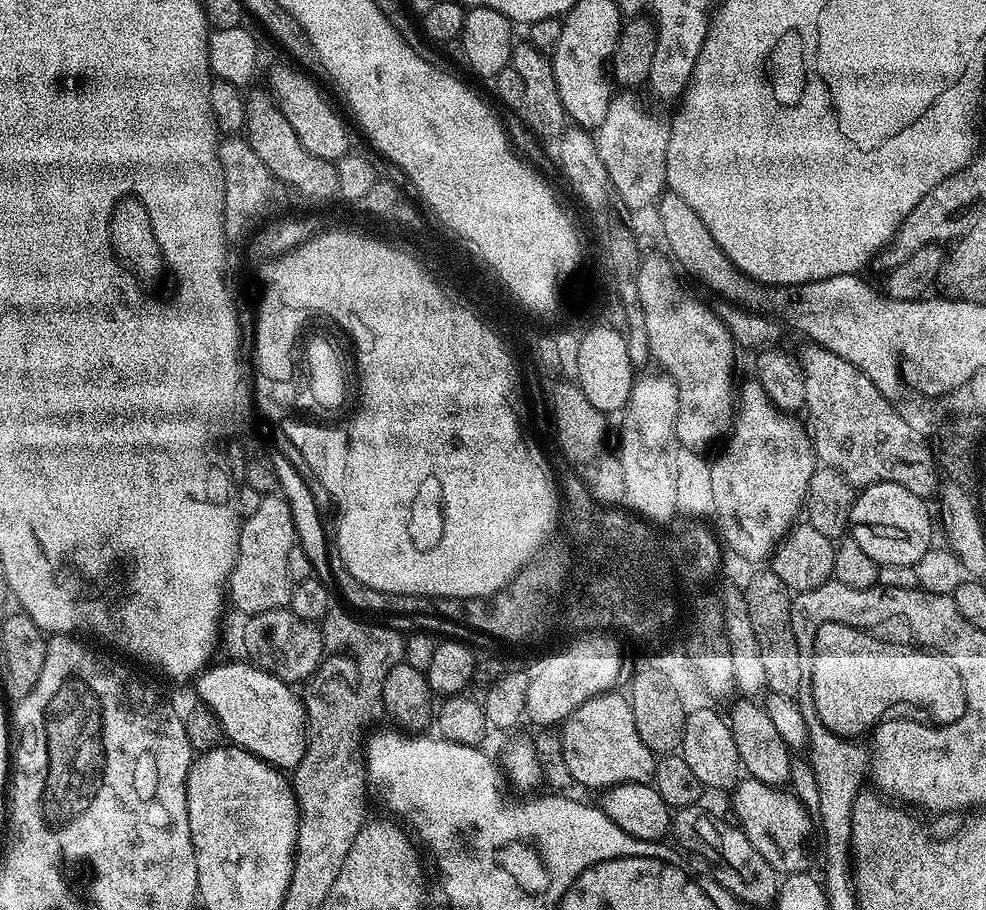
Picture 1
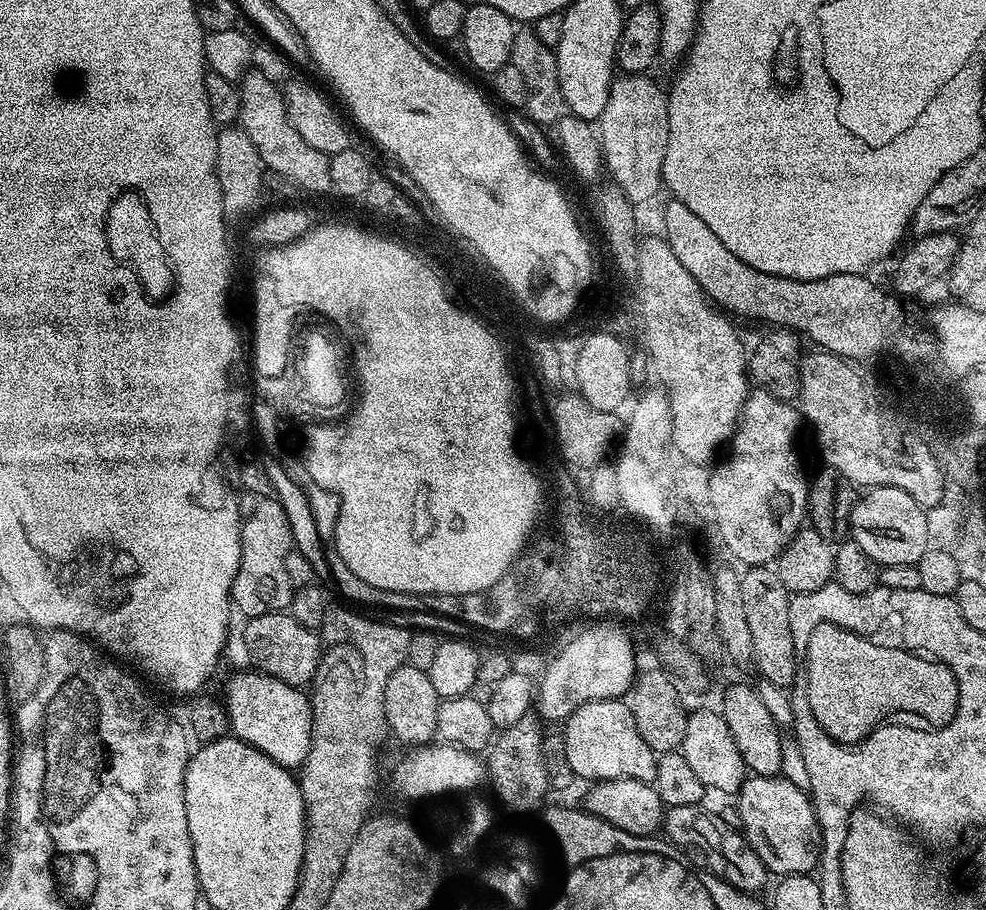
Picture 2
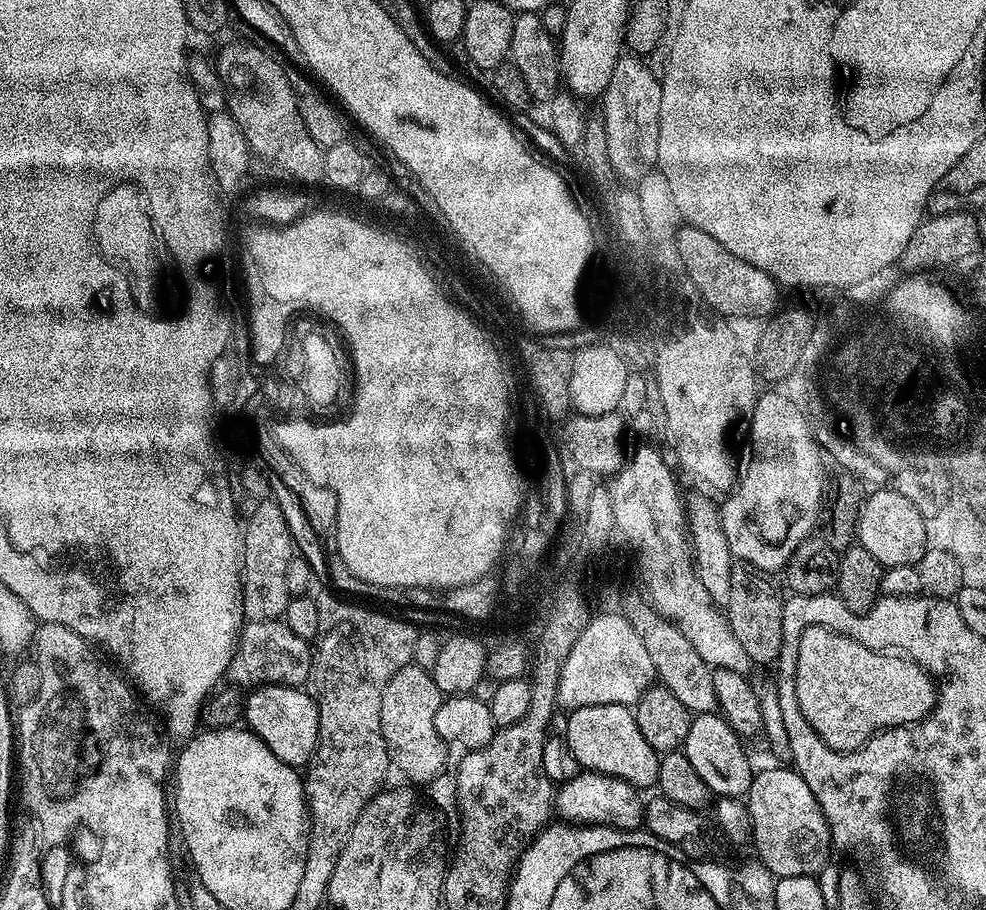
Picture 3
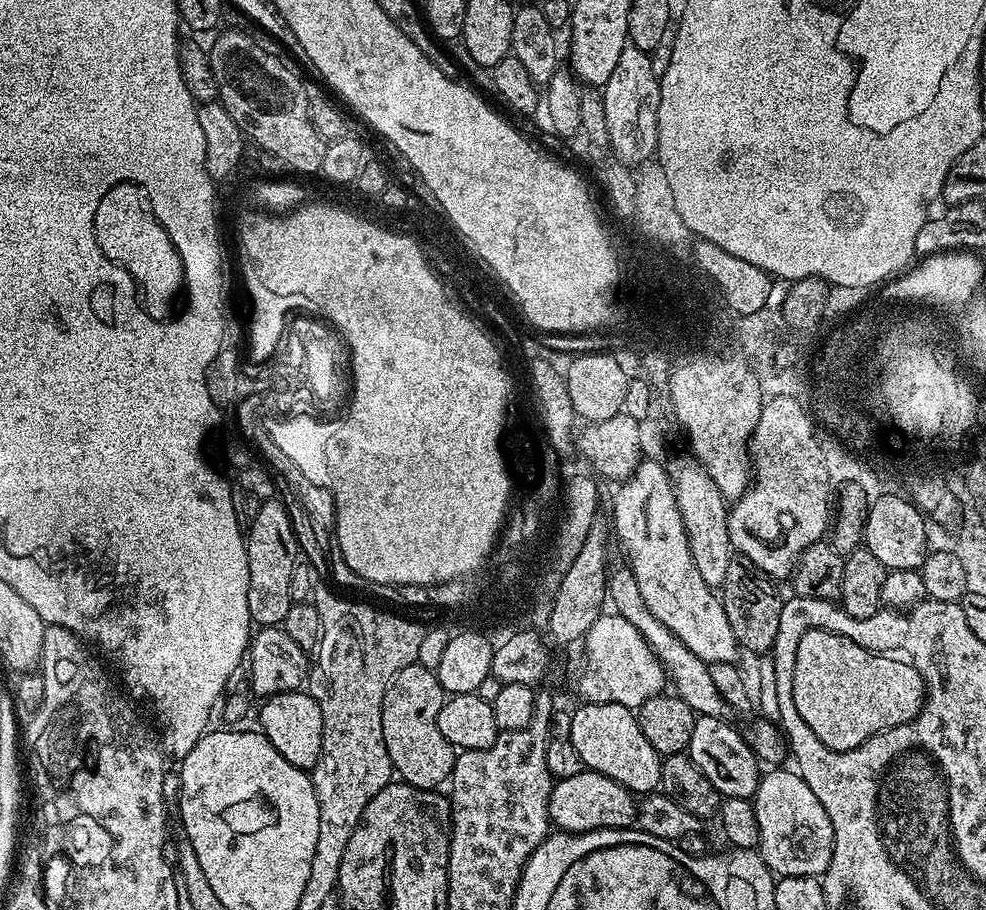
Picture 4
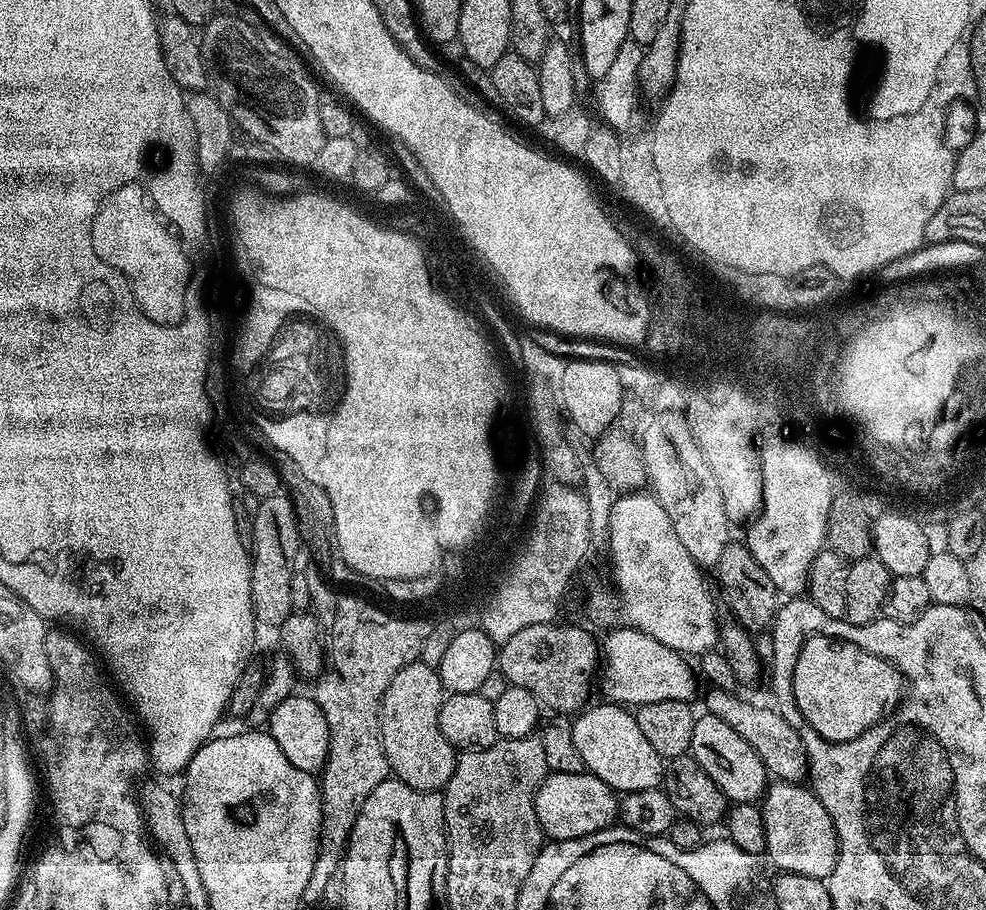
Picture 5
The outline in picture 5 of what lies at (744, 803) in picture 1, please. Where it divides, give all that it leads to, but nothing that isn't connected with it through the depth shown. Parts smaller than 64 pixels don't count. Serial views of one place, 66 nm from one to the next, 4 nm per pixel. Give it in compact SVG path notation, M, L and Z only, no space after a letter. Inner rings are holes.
M777 779L769 783L762 797L766 846L764 852L781 873L802 874L815 880L827 881L838 858L838 842L834 822L826 814L826 806L811 787L803 783L788 783Z

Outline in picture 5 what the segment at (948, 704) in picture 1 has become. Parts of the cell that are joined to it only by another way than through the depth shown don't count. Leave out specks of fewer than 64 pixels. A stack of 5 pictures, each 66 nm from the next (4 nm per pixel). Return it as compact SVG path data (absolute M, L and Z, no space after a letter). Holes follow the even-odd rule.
M832 636L805 639L794 666L794 702L808 725L835 744L850 742L896 711L906 692L899 670L881 656Z

